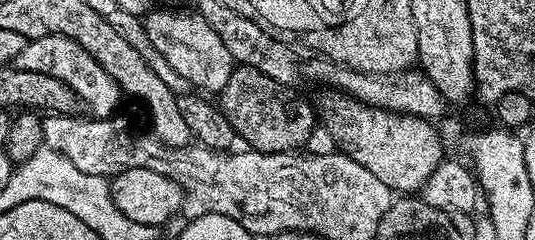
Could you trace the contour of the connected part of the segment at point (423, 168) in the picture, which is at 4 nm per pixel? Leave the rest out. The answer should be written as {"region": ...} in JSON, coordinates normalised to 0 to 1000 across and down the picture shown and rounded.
{"region":[[[615,375],[596,433],[596,500],[632,583],[636,629],[656,654],[671,692],[693,708],[716,775],[733,783],[742,808],[779,808],[789,775],[813,725],[813,708],[834,663],[815,529],[789,483],[761,483],[727,467],[721,450],[695,450],[662,417],[643,383]]]}

